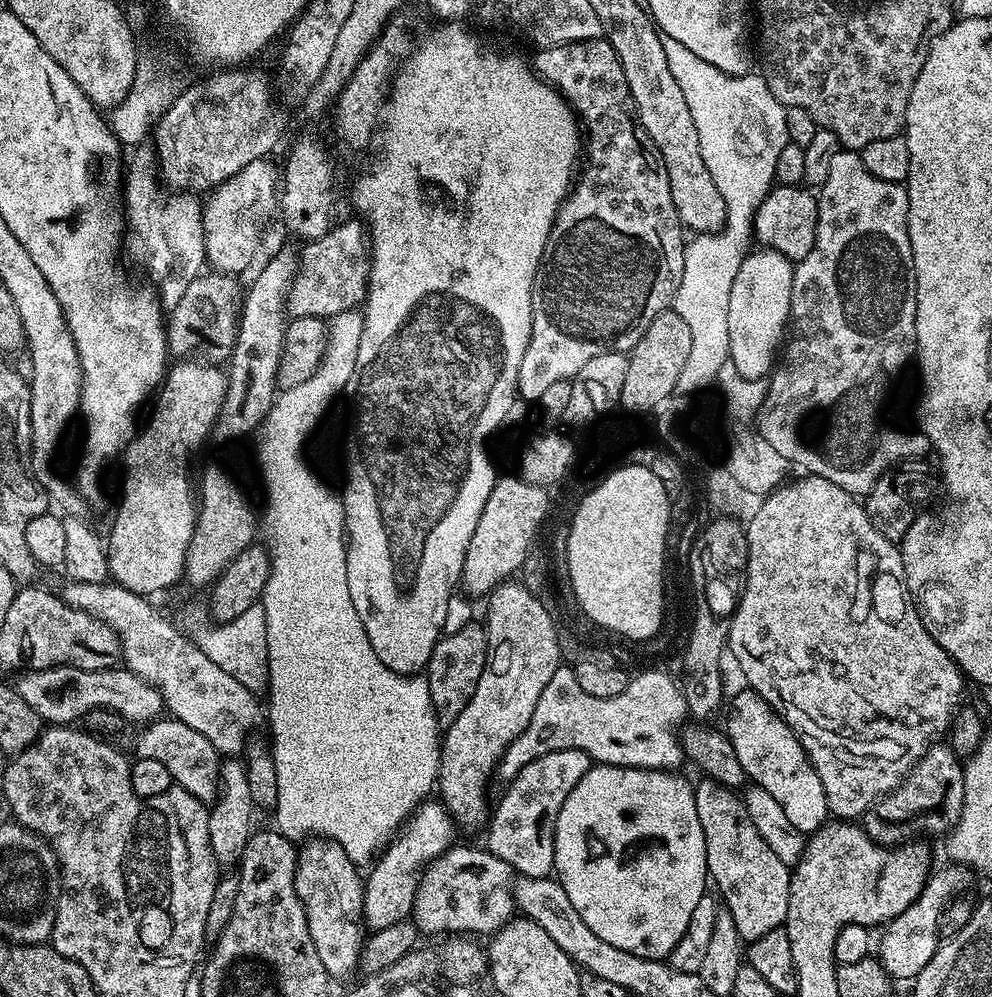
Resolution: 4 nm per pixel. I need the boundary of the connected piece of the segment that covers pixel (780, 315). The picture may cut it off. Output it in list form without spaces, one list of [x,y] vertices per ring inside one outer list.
[[[771,250],[759,251],[749,251],[740,265],[729,300],[728,359],[750,380],[764,380],[773,371],[772,359],[777,359],[792,314],[793,261]]]

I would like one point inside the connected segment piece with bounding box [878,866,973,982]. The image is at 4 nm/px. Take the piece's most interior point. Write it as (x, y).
(910, 939)

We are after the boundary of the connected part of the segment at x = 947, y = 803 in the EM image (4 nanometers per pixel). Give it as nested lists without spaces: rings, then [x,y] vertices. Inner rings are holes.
[[[936,742],[894,791],[880,797],[874,808],[880,820],[865,819],[862,827],[875,844],[885,846],[891,845],[892,832],[896,836],[908,836],[916,831],[947,834],[962,814],[963,797],[964,764],[961,757],[955,756],[947,743]]]

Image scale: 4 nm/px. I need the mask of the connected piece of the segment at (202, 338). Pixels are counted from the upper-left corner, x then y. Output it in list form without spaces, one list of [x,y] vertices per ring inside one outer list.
[[[212,270],[190,282],[190,286],[186,287],[186,292],[182,295],[182,300],[170,310],[166,320],[168,350],[173,357],[191,357],[207,344],[212,347],[213,361],[227,361],[231,357],[236,345],[238,305],[242,300],[242,284],[240,288],[236,280],[239,279],[235,275]]]

